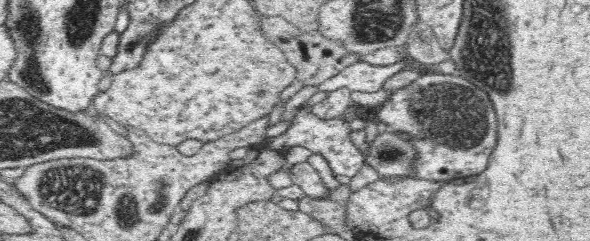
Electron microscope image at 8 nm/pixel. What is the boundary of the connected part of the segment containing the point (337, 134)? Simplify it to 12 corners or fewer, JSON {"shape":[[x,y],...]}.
{"shape":[[308,101],[276,151],[296,146],[323,156],[334,174],[357,176],[364,163],[341,117],[323,120]]}

